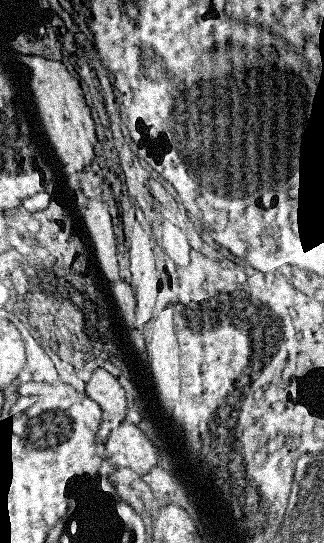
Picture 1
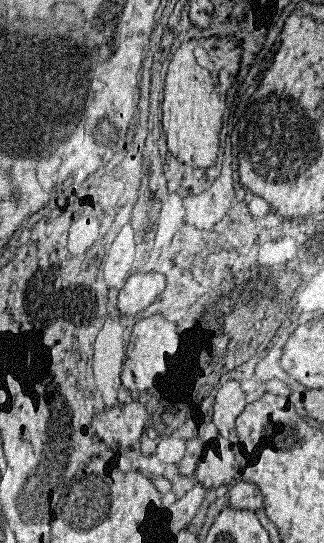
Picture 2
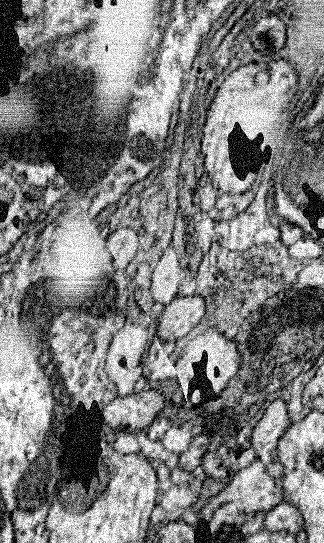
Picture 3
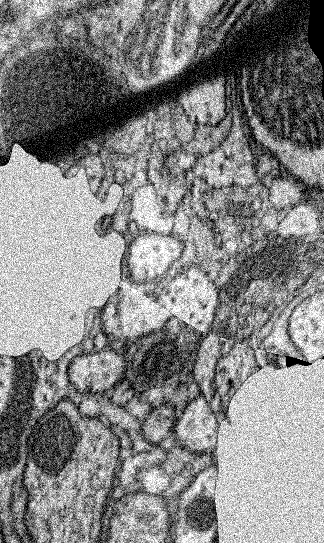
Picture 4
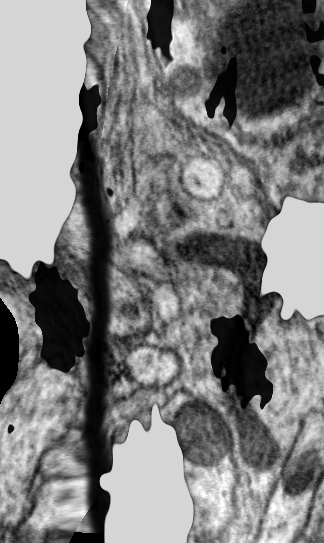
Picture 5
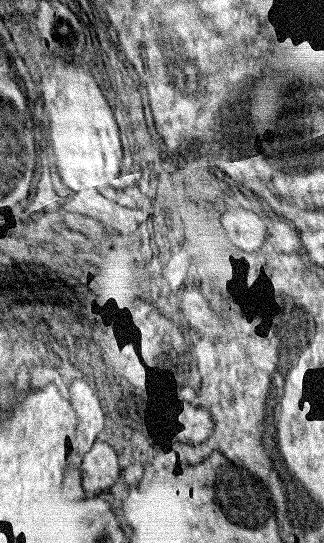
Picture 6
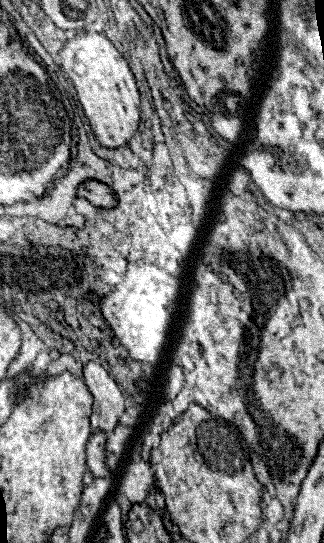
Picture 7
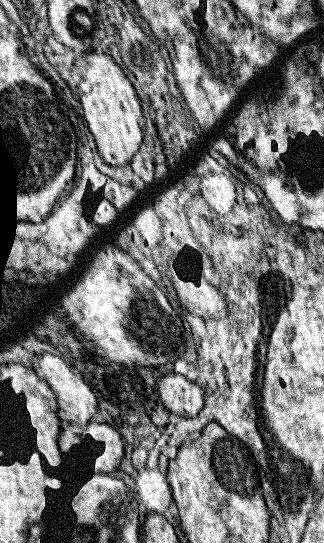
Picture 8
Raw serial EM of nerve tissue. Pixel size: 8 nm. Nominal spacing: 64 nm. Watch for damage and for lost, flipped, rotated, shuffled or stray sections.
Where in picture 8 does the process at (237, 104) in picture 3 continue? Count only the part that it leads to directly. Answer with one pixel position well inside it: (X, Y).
(112, 108)

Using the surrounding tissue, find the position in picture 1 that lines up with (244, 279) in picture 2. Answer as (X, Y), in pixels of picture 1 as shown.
(61, 274)

